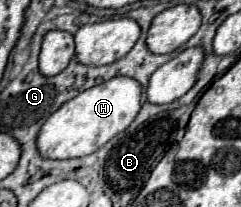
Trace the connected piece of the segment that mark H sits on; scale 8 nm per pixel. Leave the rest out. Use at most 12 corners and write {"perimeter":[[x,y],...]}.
{"perimeter":[[116,76],[64,102],[40,128],[42,158],[96,152],[140,112]]}

